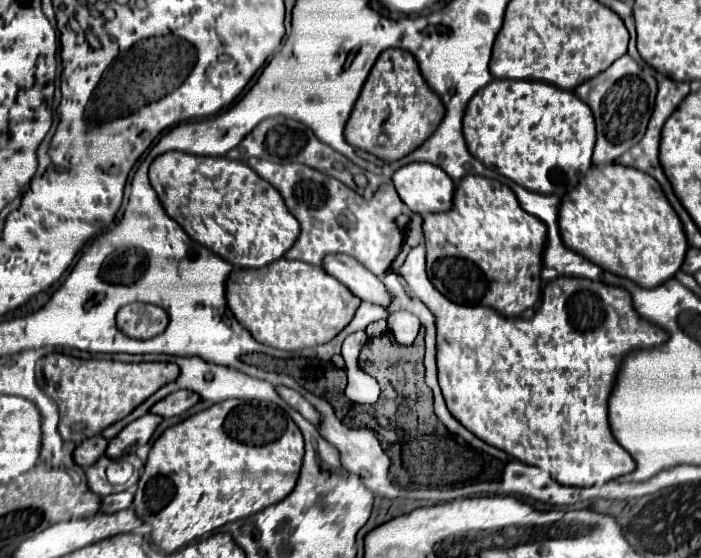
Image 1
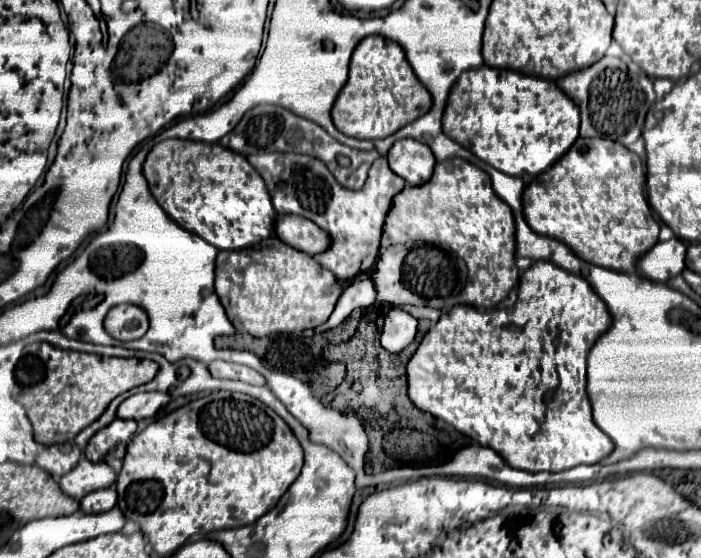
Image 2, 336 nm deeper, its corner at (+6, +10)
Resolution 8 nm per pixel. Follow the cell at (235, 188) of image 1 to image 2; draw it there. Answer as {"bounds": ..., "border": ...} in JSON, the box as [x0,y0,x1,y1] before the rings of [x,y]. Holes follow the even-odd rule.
{"bounds":[143,139,277,251],"border":[[[165,139],[149,151],[143,163],[143,175],[157,203],[177,225],[199,235],[219,251],[247,249],[269,237],[275,237],[277,213],[271,205],[267,187],[261,175],[249,165],[249,161],[241,153],[233,153],[231,149],[225,149],[219,143]]]}

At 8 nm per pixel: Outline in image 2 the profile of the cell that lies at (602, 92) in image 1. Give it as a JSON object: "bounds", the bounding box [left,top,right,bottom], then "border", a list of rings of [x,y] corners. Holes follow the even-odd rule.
{"bounds":[557,57,655,147],"border":[[[603,57],[587,69],[559,77],[557,85],[581,111],[581,137],[605,137],[625,147],[641,137],[643,121],[655,101],[653,79],[619,57]]]}

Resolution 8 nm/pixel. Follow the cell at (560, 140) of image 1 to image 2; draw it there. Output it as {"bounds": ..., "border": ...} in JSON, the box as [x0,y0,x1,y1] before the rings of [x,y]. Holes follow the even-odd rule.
{"bounds":[443,65,579,179],"border":[[[481,65],[461,73],[443,115],[443,133],[497,171],[533,179],[555,165],[579,137],[579,109],[555,81]]]}

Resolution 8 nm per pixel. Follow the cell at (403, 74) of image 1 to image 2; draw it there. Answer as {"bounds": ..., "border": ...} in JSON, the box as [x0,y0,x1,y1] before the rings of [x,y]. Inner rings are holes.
{"bounds":[333,35,431,141],"border":[[[369,35],[357,45],[351,57],[349,81],[333,105],[333,123],[347,137],[373,141],[397,133],[429,109],[431,95],[415,77],[401,45],[381,35]]]}

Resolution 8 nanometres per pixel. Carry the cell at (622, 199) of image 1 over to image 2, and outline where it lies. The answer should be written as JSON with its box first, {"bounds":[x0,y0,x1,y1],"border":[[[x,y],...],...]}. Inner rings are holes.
{"bounds":[523,137,659,273],"border":[[[579,137],[561,161],[527,183],[523,211],[535,233],[557,237],[583,261],[621,273],[635,271],[637,261],[659,241],[659,223],[645,197],[643,163],[609,139]]]}

